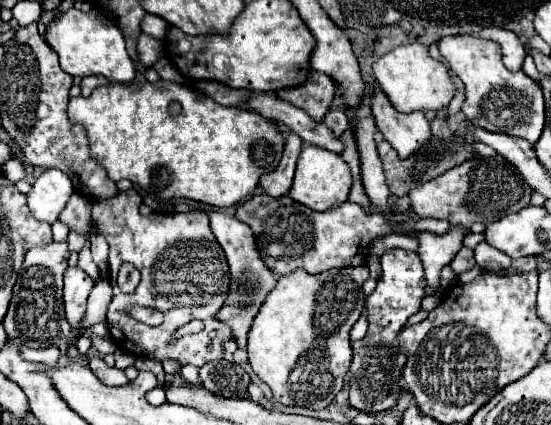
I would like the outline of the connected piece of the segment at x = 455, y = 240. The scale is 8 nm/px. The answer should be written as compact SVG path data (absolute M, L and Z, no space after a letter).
M452 227L448 229L448 233L444 235L432 235L432 233L408 233L410 237L414 237L418 241L418 257L424 265L424 275L426 275L426 281L428 285L438 291L440 285L440 269L444 265L448 265L452 261L452 257L456 255L458 247L462 249L464 245L464 237L468 235L470 231L464 229L464 227Z

